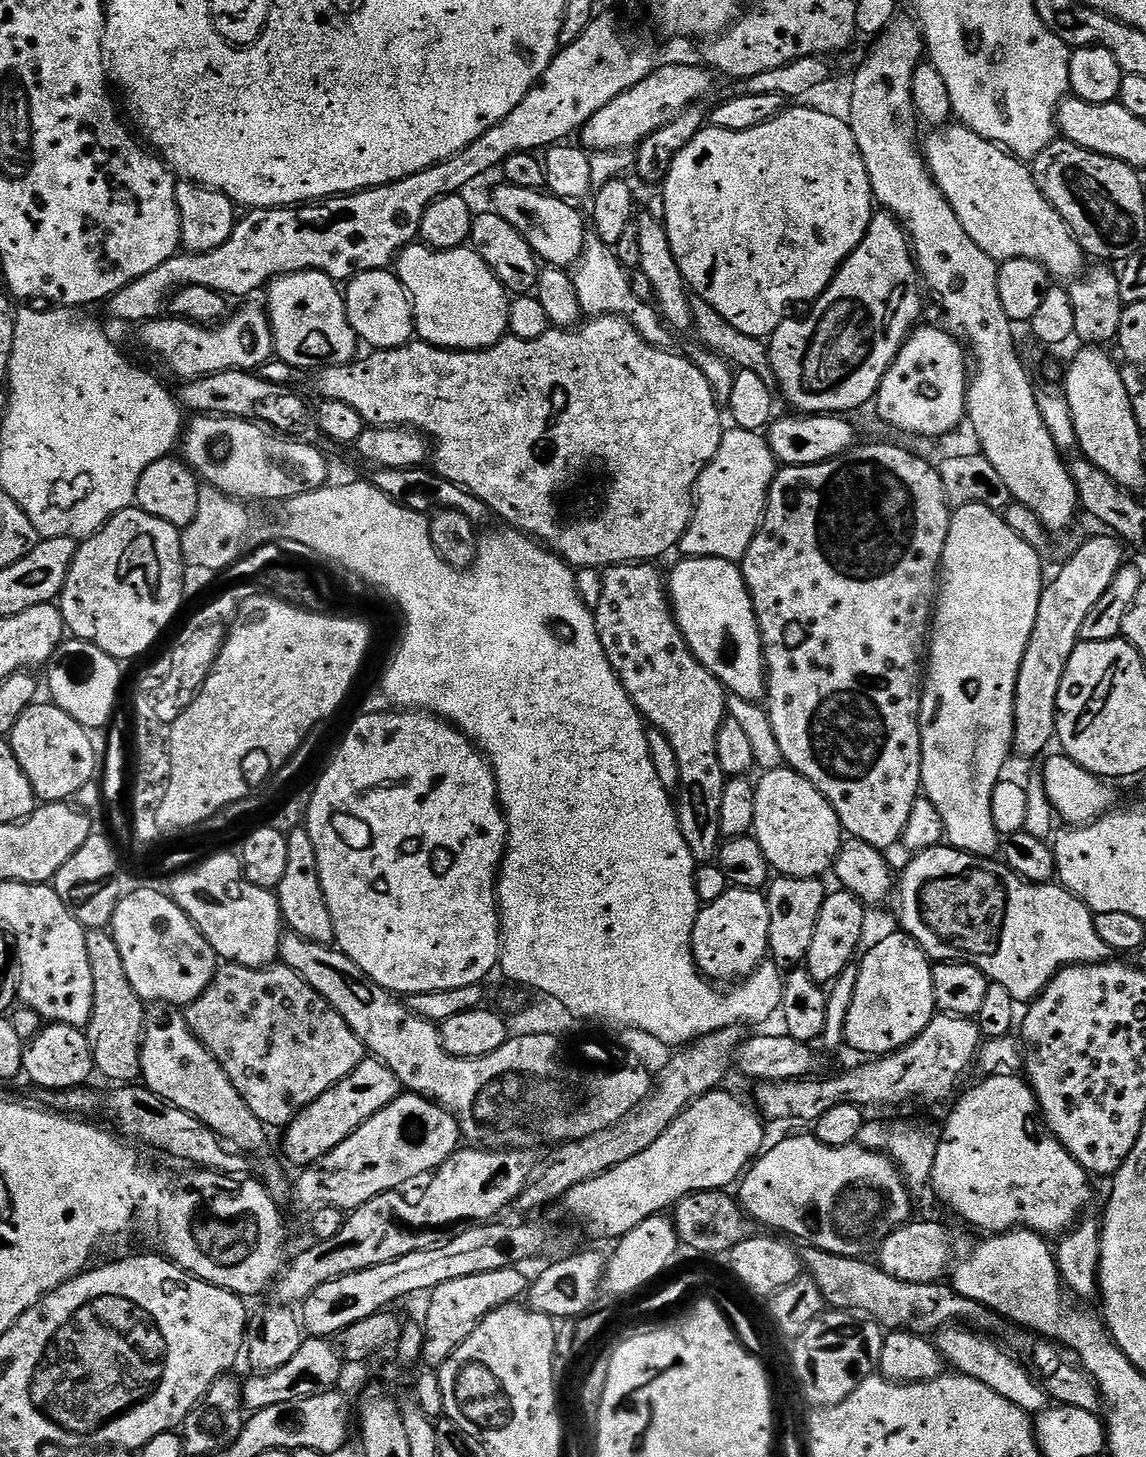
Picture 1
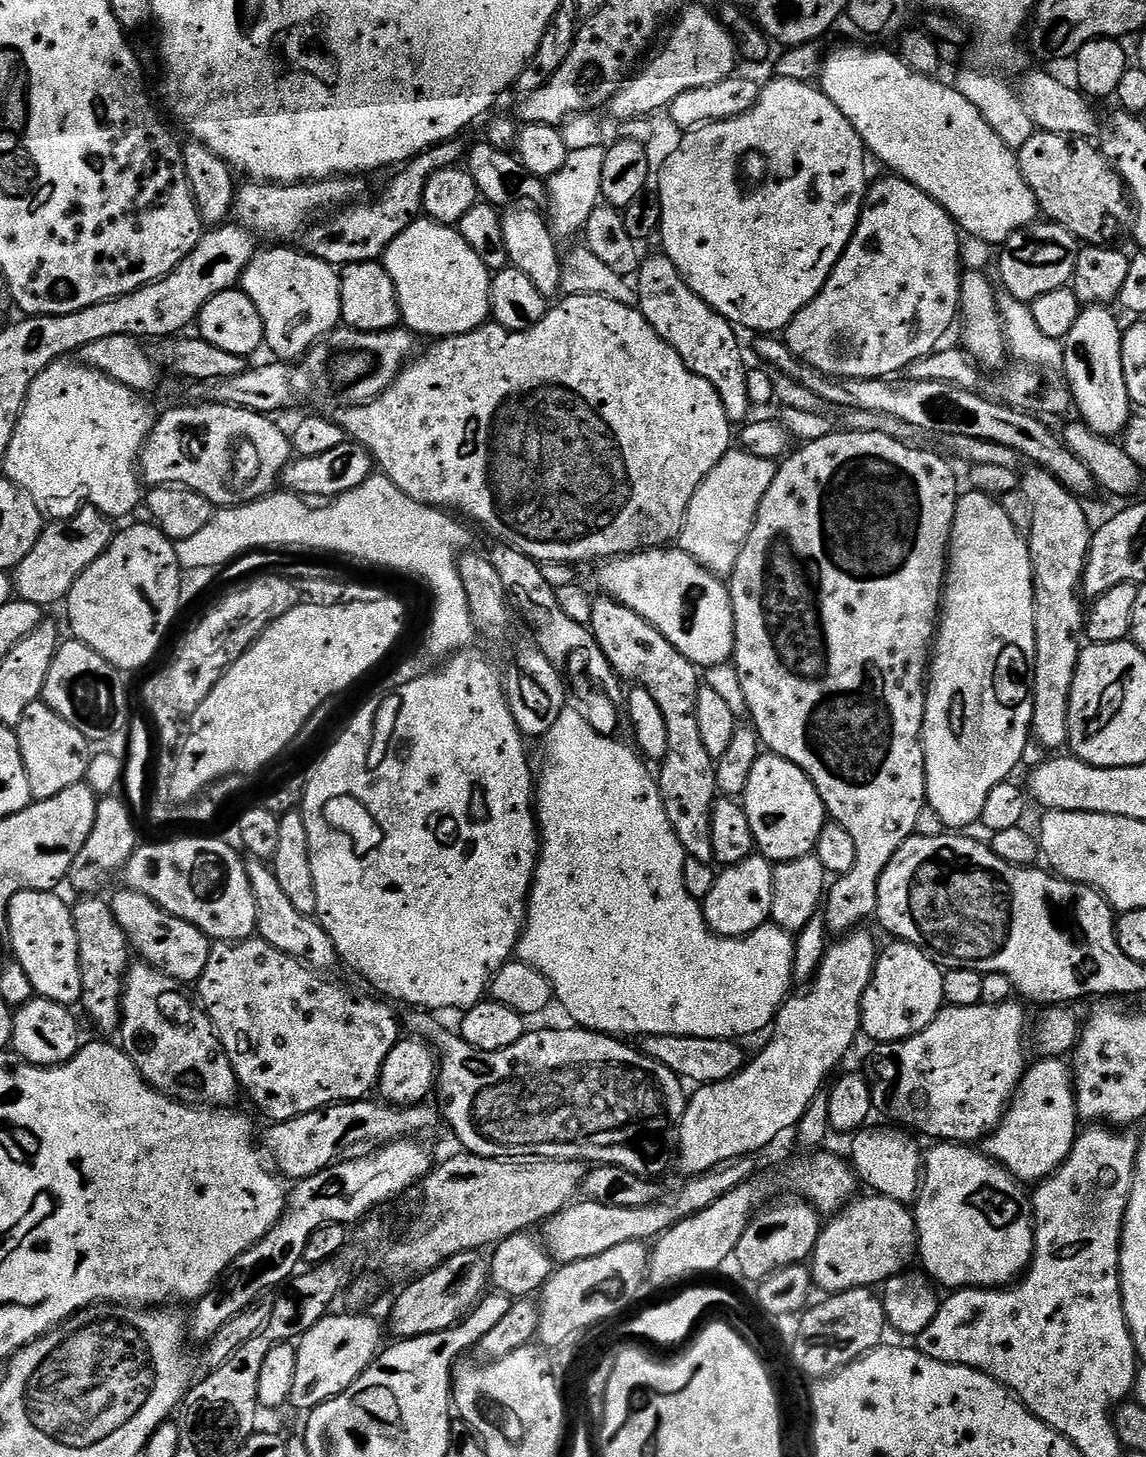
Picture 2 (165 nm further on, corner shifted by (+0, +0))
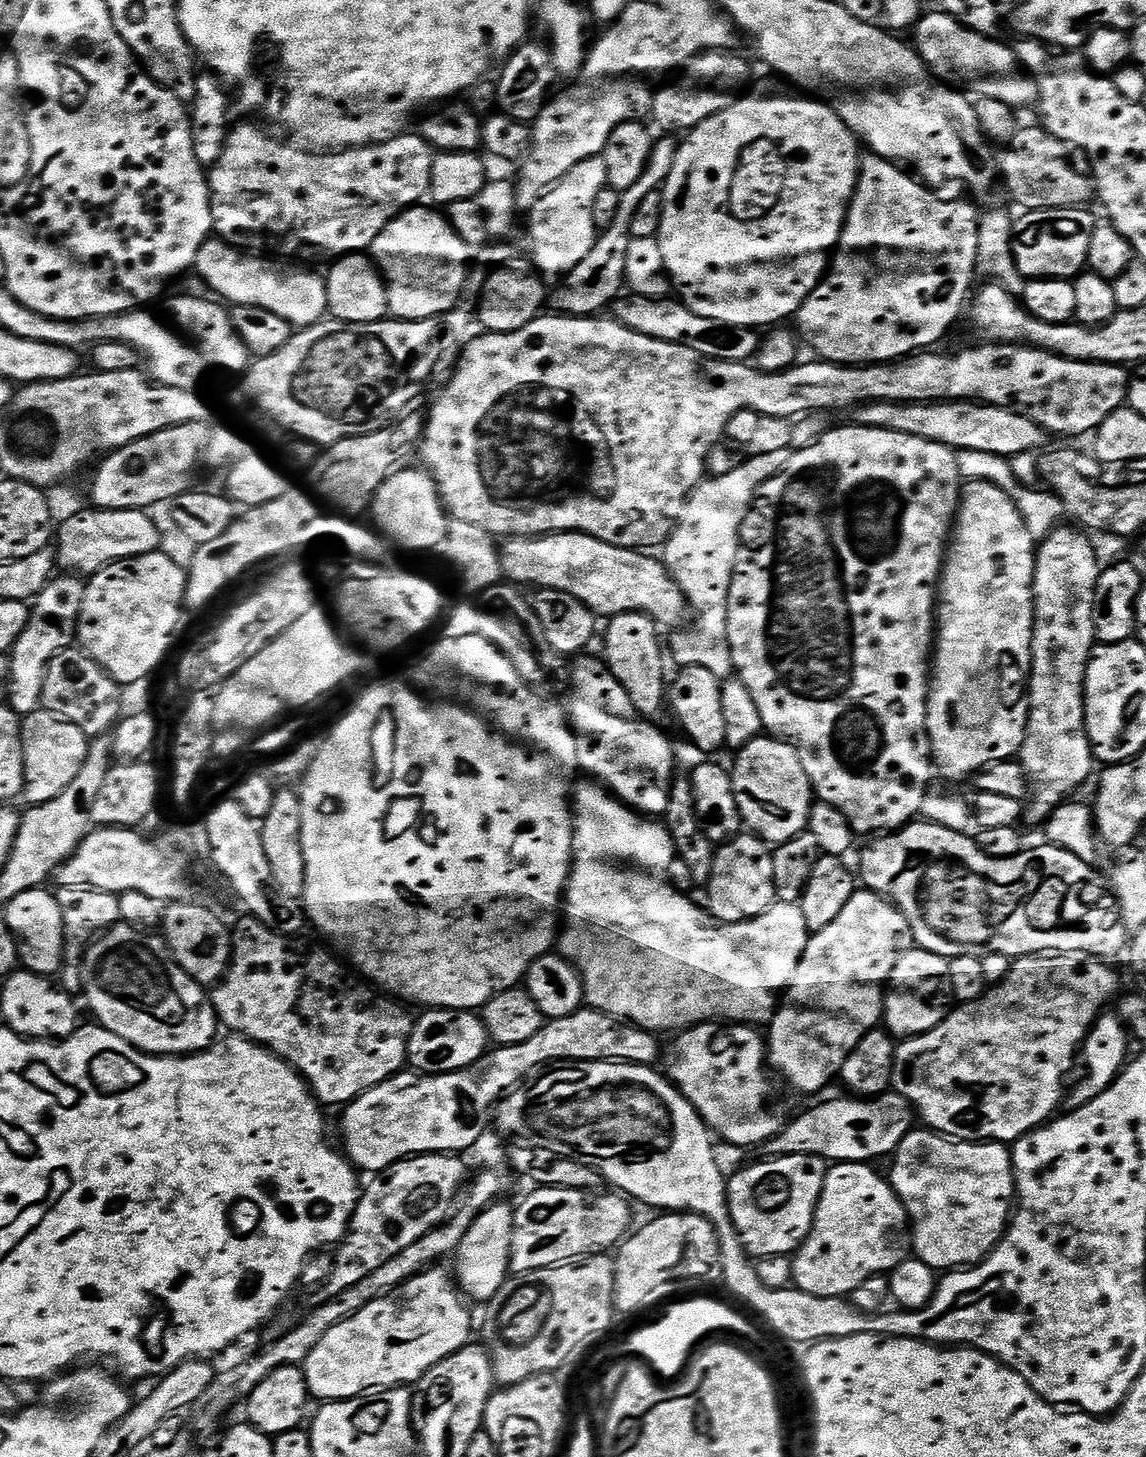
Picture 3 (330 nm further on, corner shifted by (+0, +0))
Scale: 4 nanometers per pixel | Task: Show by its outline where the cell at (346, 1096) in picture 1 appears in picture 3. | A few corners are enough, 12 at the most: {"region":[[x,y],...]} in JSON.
{"region":[[434,1008],[412,1025],[407,1063],[457,1072],[489,1051],[475,1011]]}

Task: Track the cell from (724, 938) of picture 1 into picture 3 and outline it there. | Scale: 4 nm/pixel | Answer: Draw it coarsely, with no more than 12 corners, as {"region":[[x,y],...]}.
{"region":[[755,834],[719,845],[706,885],[721,924],[777,903],[773,849]]}

